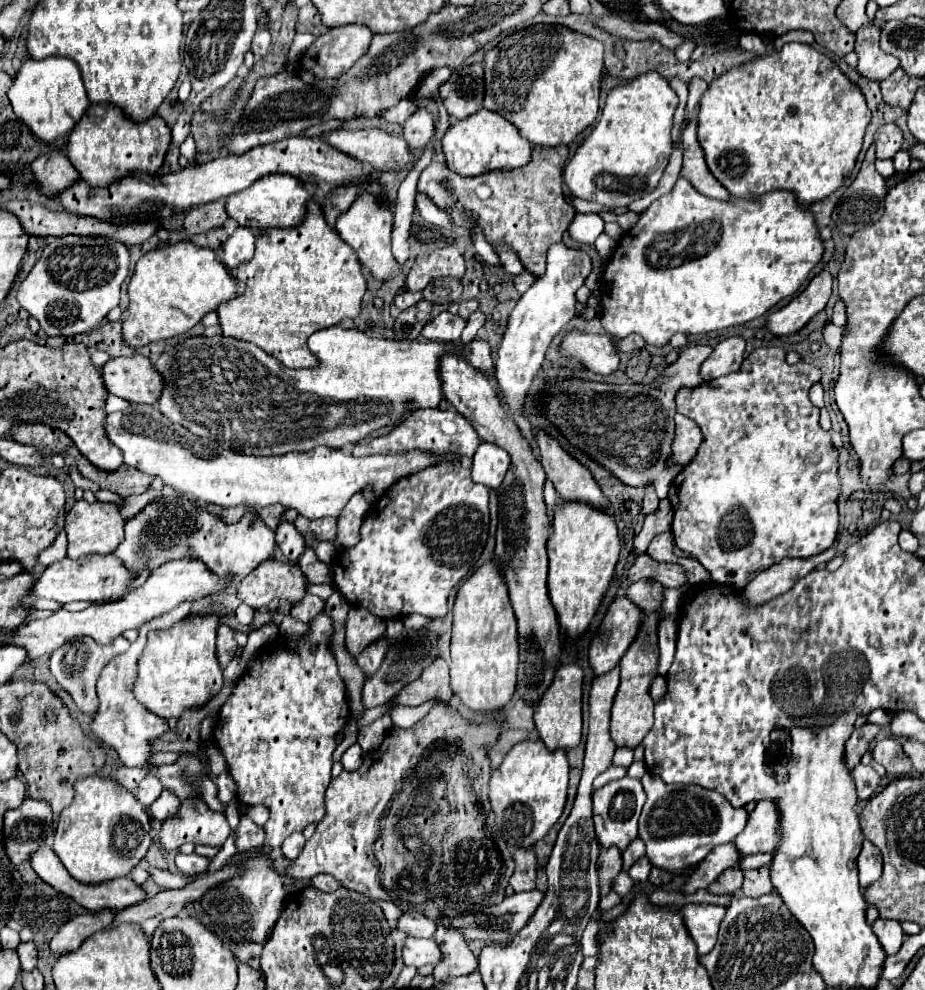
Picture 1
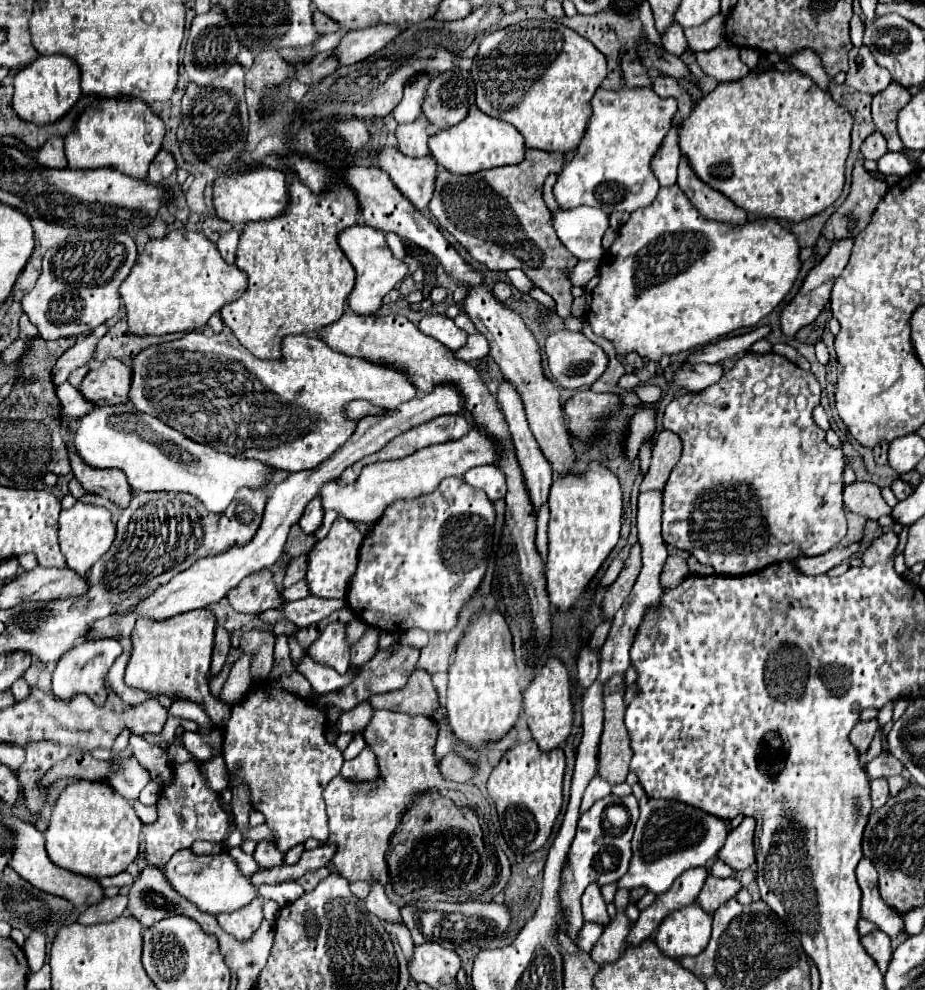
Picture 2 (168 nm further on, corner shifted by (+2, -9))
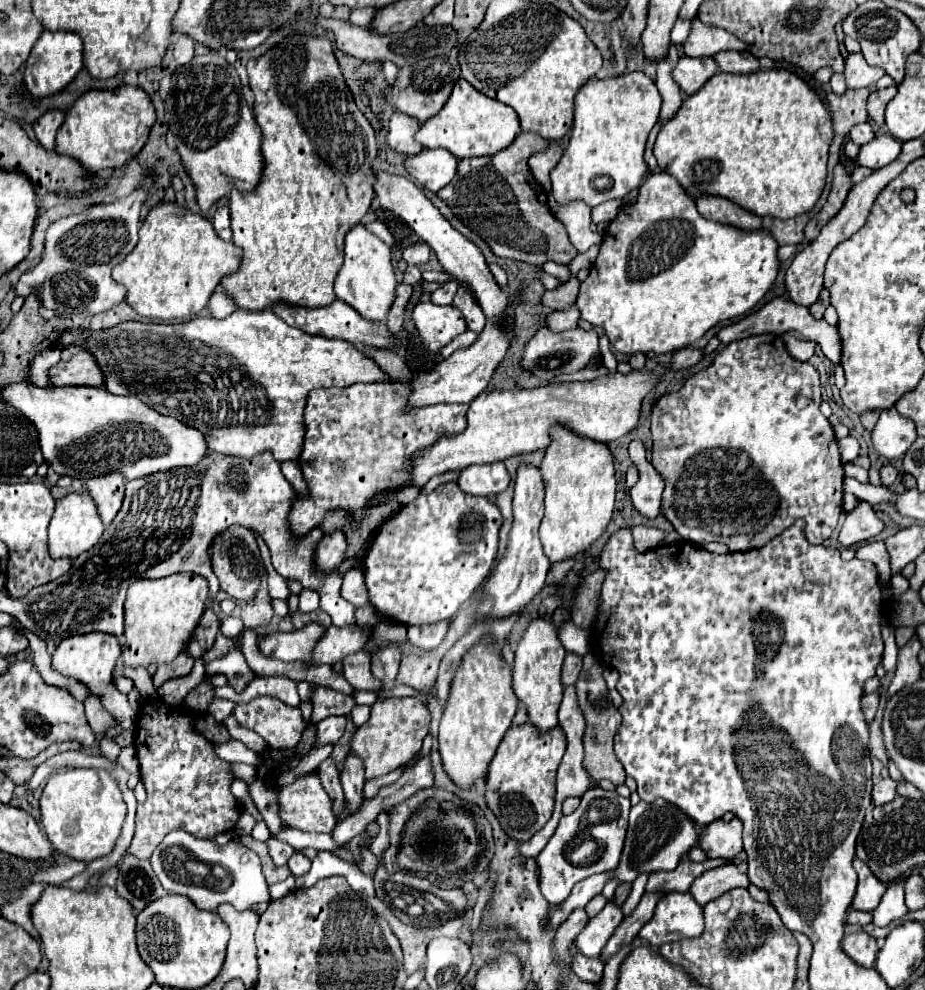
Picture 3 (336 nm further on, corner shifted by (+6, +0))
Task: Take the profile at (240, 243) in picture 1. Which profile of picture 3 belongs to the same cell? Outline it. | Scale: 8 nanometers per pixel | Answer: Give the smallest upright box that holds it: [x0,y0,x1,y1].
[213,203,231,241]

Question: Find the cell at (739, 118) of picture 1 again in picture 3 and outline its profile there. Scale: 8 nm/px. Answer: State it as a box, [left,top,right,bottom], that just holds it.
[653,69,833,219]

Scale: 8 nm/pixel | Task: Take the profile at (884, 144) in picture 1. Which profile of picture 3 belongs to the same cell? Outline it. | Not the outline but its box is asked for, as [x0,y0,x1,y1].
[849,123,875,145]

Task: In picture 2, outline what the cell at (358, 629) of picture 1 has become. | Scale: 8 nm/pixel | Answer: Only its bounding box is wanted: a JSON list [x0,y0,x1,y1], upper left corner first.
[307,622,351,674]

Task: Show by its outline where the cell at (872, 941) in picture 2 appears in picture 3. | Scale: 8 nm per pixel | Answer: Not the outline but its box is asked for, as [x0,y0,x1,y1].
[841,931,879,967]

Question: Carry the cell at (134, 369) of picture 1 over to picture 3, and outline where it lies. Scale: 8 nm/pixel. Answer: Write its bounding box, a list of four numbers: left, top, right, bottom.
[49,351,103,387]

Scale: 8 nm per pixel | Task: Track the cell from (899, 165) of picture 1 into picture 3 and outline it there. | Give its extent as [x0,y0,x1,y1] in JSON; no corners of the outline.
[853,135,901,171]

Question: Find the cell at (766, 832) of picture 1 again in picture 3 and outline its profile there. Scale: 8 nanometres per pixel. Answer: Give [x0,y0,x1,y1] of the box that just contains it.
[699,819,741,859]

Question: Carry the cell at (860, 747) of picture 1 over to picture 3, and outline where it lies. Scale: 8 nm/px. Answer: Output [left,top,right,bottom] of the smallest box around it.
[861,693,879,723]

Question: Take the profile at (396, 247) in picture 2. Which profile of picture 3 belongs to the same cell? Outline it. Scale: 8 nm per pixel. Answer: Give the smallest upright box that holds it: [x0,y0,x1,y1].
[365,221,393,245]

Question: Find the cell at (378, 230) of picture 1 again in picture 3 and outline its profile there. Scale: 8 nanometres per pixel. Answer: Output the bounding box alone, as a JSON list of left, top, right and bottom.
[335,225,395,321]

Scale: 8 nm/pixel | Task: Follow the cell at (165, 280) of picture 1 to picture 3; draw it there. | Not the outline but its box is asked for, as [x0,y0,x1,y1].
[113,201,241,323]

